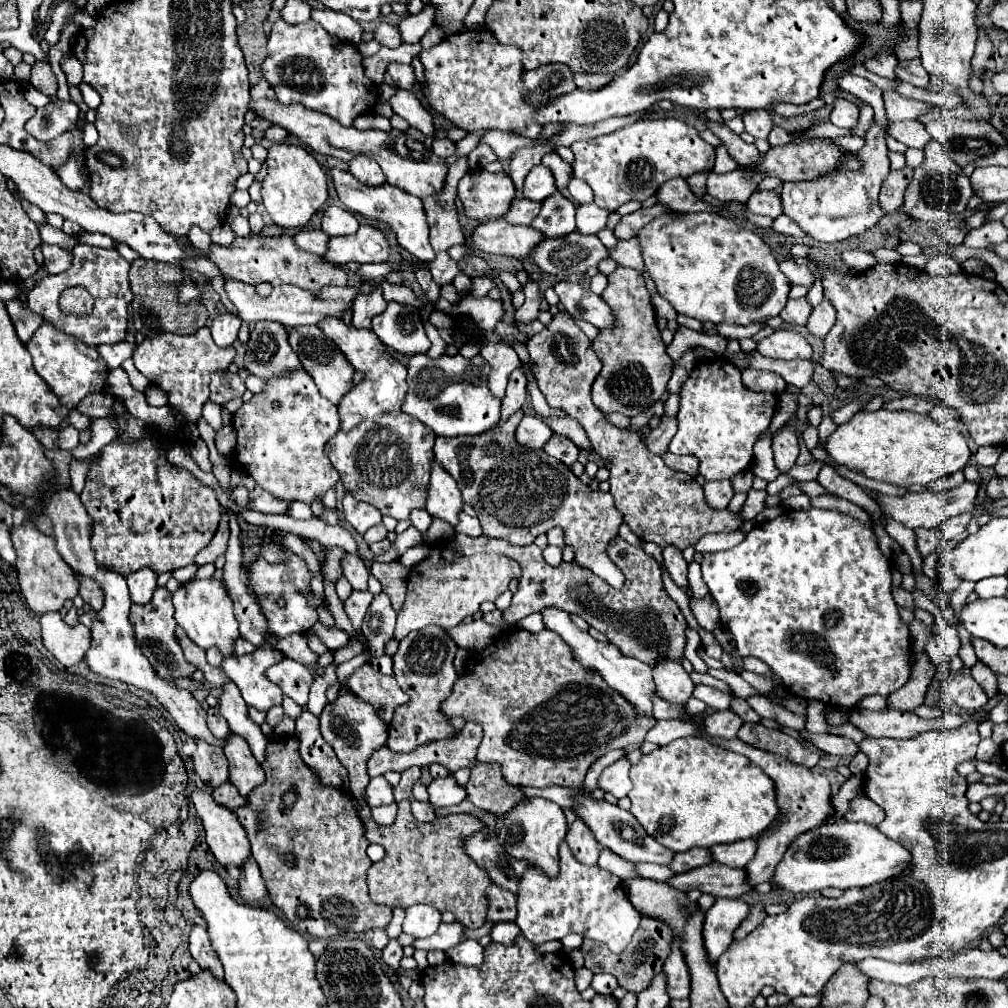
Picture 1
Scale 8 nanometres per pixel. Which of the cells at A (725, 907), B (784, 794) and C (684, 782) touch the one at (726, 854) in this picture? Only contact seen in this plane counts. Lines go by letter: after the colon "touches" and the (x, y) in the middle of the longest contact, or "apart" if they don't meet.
A: apart
B: touches (753, 855)
C: touches (732, 842)

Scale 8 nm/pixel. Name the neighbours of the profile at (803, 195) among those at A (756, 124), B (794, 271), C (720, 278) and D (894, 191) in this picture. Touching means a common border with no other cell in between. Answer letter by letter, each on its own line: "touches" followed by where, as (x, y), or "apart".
A: apart
B: apart
C: apart
D: touches (879, 193)

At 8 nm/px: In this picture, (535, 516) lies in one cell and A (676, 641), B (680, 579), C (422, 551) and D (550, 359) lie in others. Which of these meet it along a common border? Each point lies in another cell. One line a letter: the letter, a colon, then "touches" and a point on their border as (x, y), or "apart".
A: touches (600, 576)
B: apart
C: apart
D: touches (615, 506)

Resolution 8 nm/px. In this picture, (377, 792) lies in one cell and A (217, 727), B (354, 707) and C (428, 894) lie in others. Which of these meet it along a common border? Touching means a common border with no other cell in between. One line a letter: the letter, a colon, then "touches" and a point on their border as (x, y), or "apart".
A: apart
B: touches (365, 788)
C: touches (367, 803)

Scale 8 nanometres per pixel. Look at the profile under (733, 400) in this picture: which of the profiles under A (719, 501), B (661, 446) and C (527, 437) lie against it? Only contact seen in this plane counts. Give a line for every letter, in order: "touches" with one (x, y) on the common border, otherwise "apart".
A: touches (718, 479)
B: touches (674, 434)
C: apart

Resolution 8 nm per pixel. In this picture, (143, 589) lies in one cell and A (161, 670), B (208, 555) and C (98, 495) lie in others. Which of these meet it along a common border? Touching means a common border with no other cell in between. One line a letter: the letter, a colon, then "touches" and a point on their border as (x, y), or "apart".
A: touches (146, 603)
B: apart
C: touches (141, 569)

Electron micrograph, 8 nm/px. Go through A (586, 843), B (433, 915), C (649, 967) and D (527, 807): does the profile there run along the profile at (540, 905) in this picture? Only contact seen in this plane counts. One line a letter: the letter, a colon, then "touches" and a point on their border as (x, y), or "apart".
A: touches (576, 856)
B: apart
C: touches (610, 948)
D: touches (558, 862)

